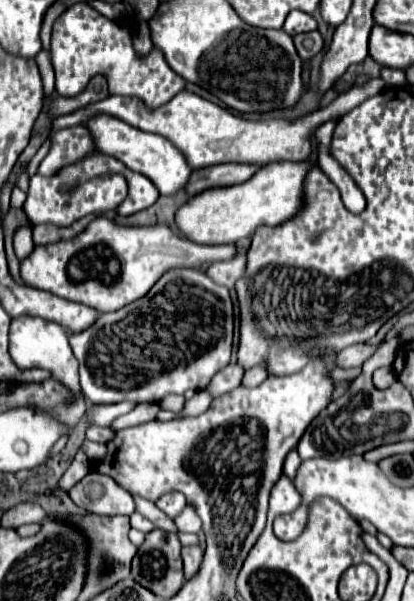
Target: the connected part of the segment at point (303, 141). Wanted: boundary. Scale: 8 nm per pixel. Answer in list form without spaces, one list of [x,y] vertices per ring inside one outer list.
[[[380,77],[373,78],[361,87],[353,86],[350,90],[339,95],[329,107],[317,109],[313,113],[307,113],[299,119],[287,121],[287,119],[267,119],[267,121],[249,121],[240,115],[234,114],[227,108],[220,107],[195,95],[189,91],[181,91],[175,95],[167,105],[159,109],[147,109],[139,99],[135,97],[107,97],[99,103],[87,105],[75,113],[63,115],[53,119],[55,129],[65,129],[73,125],[87,123],[95,115],[111,115],[119,117],[121,121],[149,133],[157,133],[167,137],[175,147],[185,155],[187,163],[193,169],[207,167],[207,165],[219,165],[219,163],[275,163],[275,161],[305,161],[311,155],[311,135],[319,125],[331,119],[339,119],[361,104],[365,99],[376,95],[386,88],[386,83]]]

